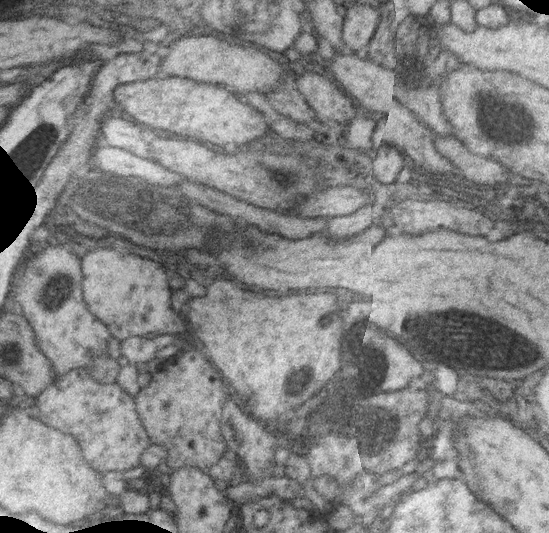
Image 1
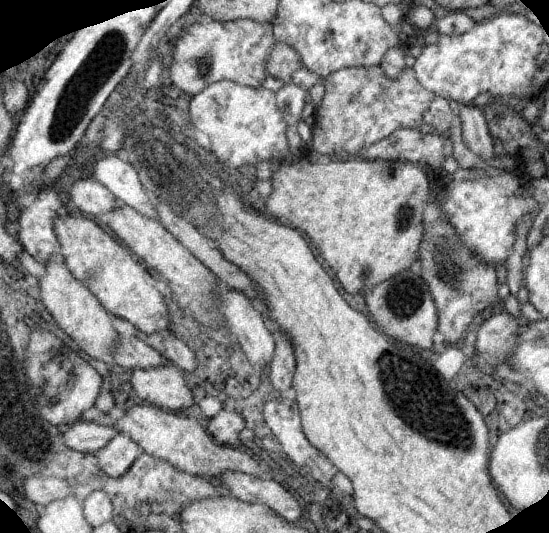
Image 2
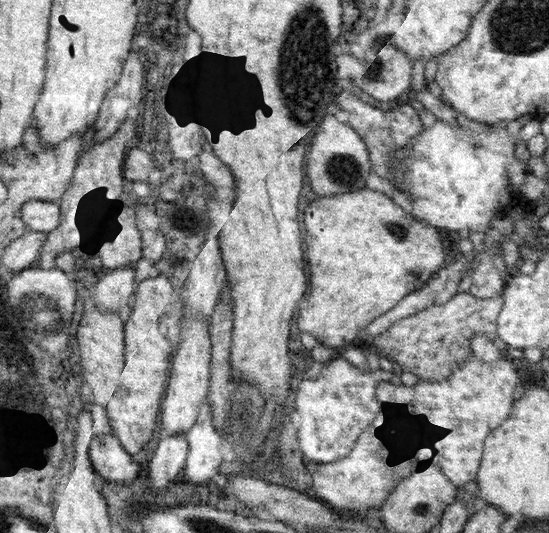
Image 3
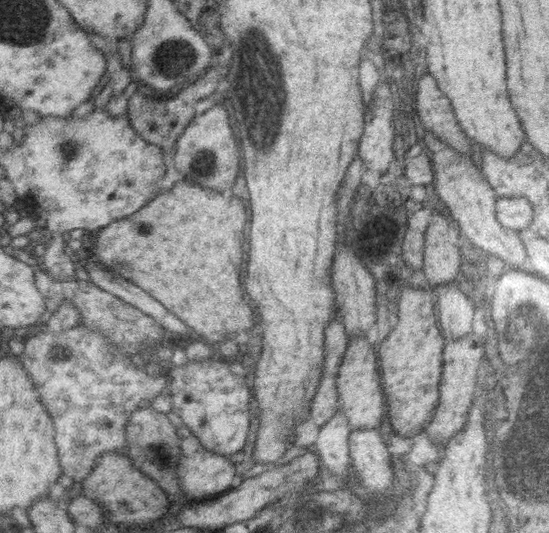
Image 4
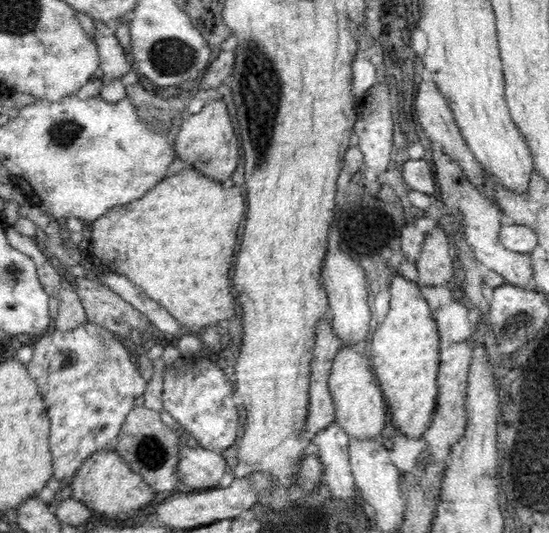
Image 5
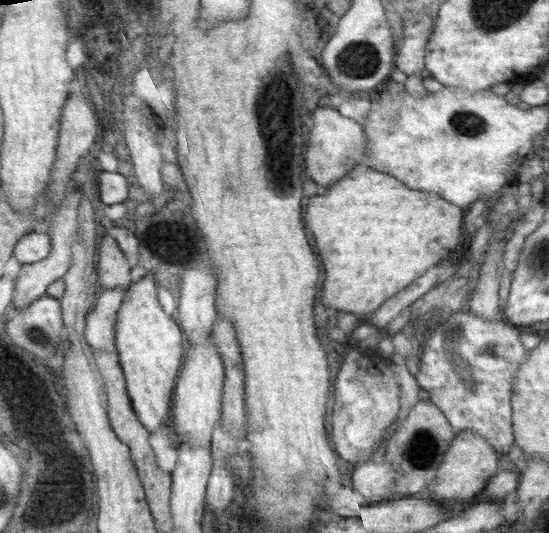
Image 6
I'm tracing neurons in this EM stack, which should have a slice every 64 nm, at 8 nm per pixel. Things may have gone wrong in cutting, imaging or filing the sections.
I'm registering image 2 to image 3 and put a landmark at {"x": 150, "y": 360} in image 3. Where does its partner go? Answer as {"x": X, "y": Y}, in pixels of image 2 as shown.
{"x": 134, "y": 280}

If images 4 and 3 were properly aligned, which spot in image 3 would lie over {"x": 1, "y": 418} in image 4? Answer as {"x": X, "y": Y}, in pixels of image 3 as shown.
{"x": 538, "y": 431}

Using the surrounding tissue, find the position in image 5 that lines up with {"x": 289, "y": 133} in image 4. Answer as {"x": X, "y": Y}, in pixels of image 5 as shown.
{"x": 285, "y": 122}

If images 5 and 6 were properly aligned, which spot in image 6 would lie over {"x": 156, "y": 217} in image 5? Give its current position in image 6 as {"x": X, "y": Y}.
{"x": 398, "y": 208}

